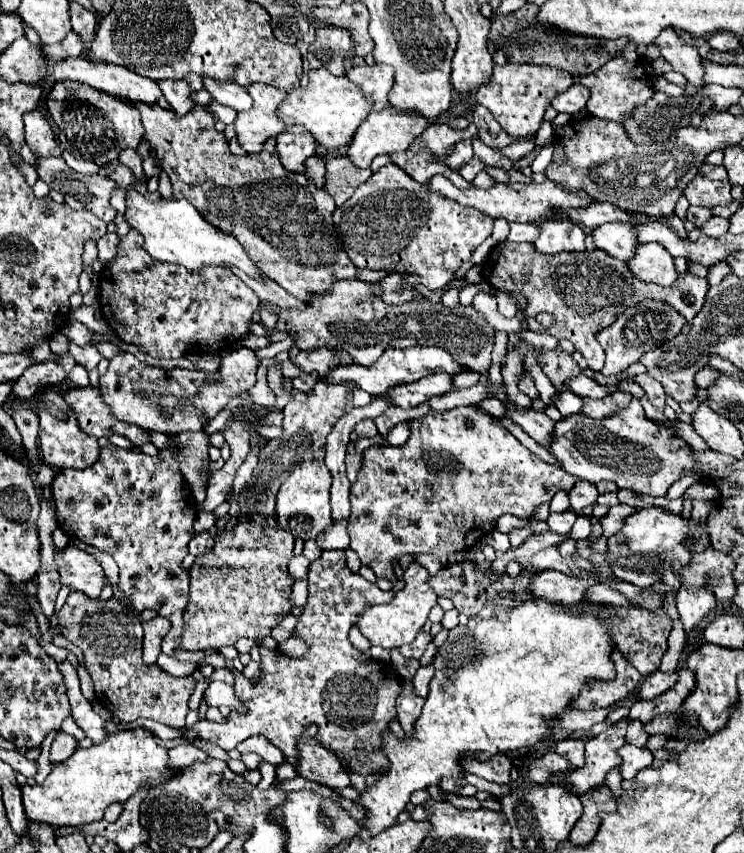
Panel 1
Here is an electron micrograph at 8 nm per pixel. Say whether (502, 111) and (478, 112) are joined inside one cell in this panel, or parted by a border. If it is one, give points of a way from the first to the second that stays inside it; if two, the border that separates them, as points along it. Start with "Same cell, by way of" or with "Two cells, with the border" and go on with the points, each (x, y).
Two cells, with the border (475, 104), (489, 109), (495, 121), (499, 123), (502, 130), (506, 131), (506, 134), (514, 138), (524, 138), (535, 134)

